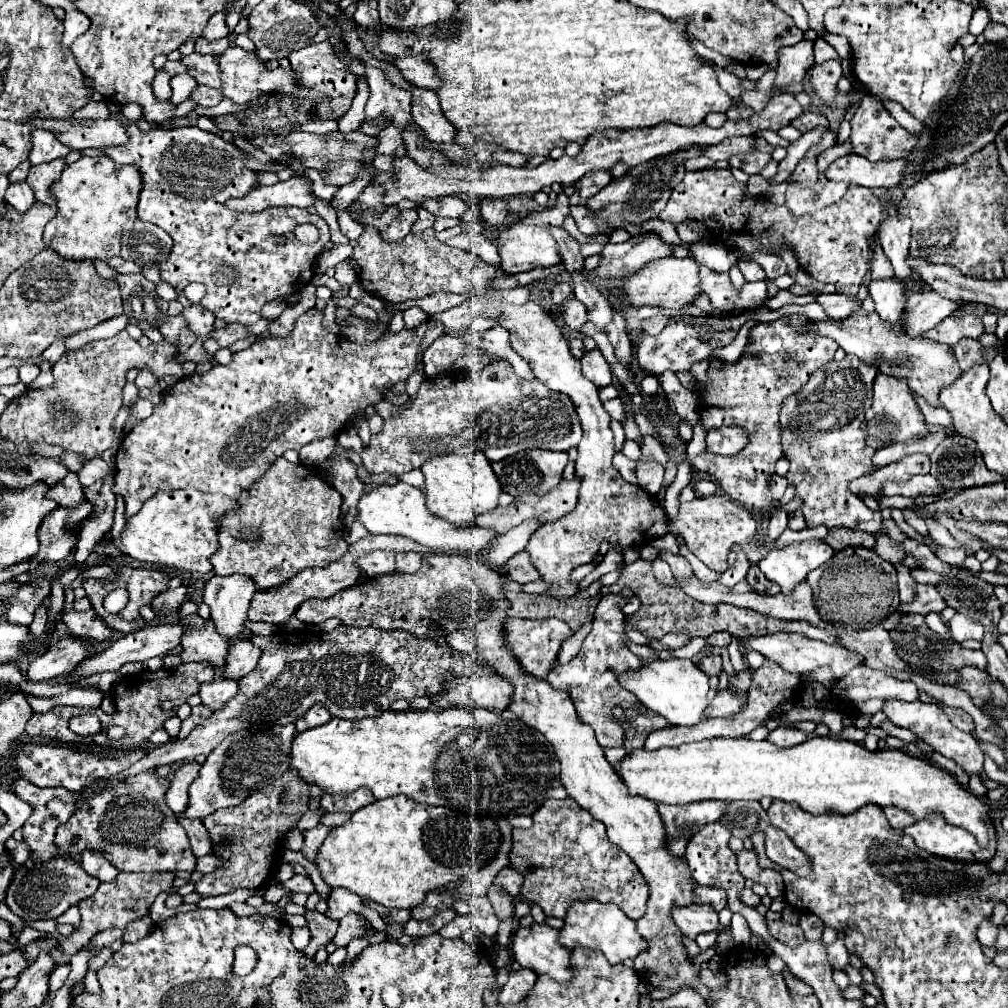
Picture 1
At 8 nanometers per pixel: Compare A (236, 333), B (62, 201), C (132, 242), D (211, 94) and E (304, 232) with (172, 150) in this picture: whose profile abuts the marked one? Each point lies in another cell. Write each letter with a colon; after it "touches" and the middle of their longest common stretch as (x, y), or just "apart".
A: touches (238, 322)
B: touches (140, 177)
C: touches (165, 232)
D: apart
E: touches (298, 238)

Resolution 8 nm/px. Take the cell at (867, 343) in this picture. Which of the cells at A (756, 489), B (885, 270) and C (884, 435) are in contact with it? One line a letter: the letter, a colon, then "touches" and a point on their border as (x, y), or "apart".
A: touches (821, 334)
B: apart
C: touches (897, 377)

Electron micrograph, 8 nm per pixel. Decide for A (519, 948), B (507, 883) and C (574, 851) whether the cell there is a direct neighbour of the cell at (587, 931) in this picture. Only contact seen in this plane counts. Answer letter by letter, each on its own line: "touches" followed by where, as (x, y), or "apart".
A: touches (561, 943)
B: apart
C: touches (619, 908)

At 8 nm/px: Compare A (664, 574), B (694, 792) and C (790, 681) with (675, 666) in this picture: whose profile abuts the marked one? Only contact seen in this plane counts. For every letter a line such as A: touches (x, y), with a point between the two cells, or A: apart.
A: apart
B: apart
C: touches (689, 726)

